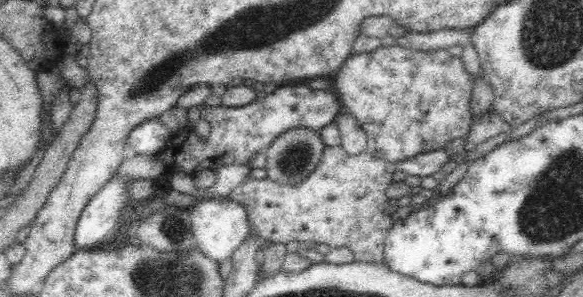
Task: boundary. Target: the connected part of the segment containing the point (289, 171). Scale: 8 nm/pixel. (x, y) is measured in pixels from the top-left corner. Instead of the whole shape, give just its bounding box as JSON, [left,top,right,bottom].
[266,128,325,185]

